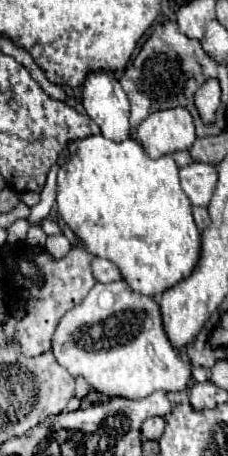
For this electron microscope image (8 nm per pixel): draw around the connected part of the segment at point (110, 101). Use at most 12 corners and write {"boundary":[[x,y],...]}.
{"boundary":[[90,72],[82,104],[106,138],[130,136],[130,104],[114,72]]}

